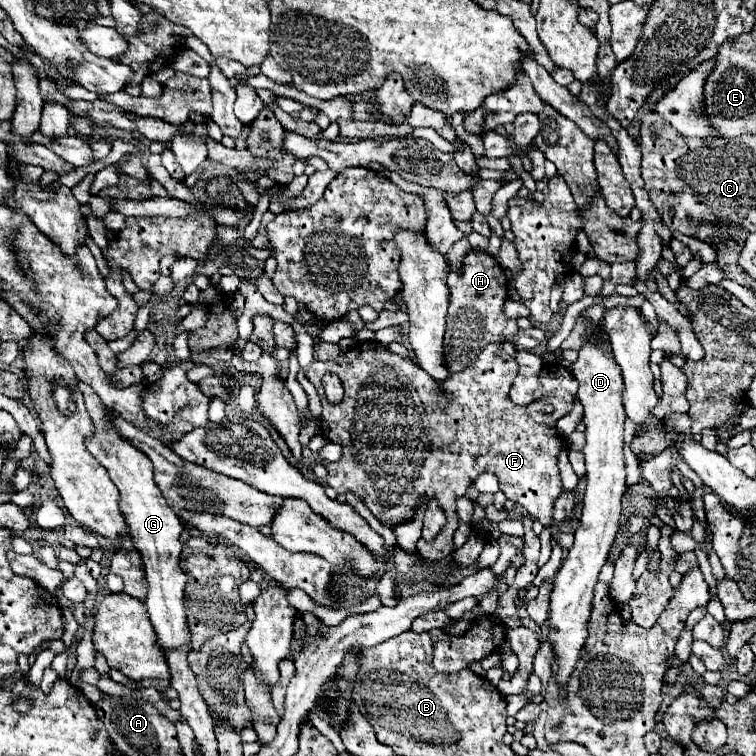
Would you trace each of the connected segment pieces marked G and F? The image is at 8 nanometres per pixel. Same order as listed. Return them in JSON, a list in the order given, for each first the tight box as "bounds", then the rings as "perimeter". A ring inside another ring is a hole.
[{"bounds":[87,430,191,654],"perimeter":[[[101,430],[93,432],[93,436],[87,440],[87,448],[99,460],[99,464],[107,468],[113,484],[119,488],[121,512],[129,522],[131,536],[135,538],[135,546],[145,564],[145,576],[149,582],[149,594],[145,598],[145,606],[149,612],[149,620],[155,628],[159,648],[163,650],[163,654],[169,654],[177,646],[189,646],[191,630],[187,624],[185,600],[183,600],[183,590],[189,582],[189,574],[183,572],[179,566],[181,550],[183,550],[179,536],[185,530],[183,520],[167,506],[161,490],[153,480],[153,468],[149,458],[145,458],[145,454],[141,454],[129,442],[121,440],[117,434],[101,432]]]},{"bounds":[307,342,577,562],"perimeter":[[[357,342],[349,352],[339,354],[331,362],[315,360],[307,370],[307,378],[315,384],[323,402],[321,430],[325,438],[343,446],[341,460],[327,466],[329,484],[337,492],[353,490],[357,496],[363,498],[367,508],[387,526],[405,520],[413,512],[413,500],[417,500],[417,494],[437,498],[439,506],[447,514],[447,524],[433,542],[417,542],[419,554],[429,562],[443,562],[455,550],[453,534],[459,522],[459,516],[455,514],[455,500],[465,494],[467,486],[481,472],[495,474],[499,478],[501,490],[509,500],[523,506],[543,526],[549,526],[553,520],[553,504],[561,496],[557,454],[559,448],[565,446],[565,440],[555,428],[555,422],[571,412],[571,392],[577,394],[577,380],[565,366],[545,364],[543,398],[535,400],[531,406],[517,406],[507,394],[507,386],[512,385],[517,373],[518,364],[515,358],[509,356],[503,346],[497,344],[485,346],[485,350],[473,360],[473,364],[465,372],[455,374],[445,382],[429,378],[425,370],[389,352],[379,342]],[[327,372],[337,374],[345,388],[345,396],[337,406],[329,404],[323,394],[321,376]],[[545,404],[551,404],[555,408],[553,414],[543,412]]]}]

